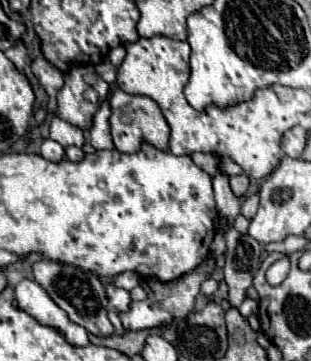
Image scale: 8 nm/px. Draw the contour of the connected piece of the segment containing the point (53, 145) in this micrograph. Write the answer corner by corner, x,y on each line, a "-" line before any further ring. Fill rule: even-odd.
47,138
43,141
40,152
43,158
47,158
47,160
53,160
53,162
57,162
57,160
61,160
61,158
65,158
65,150
63,150
63,146
59,143

